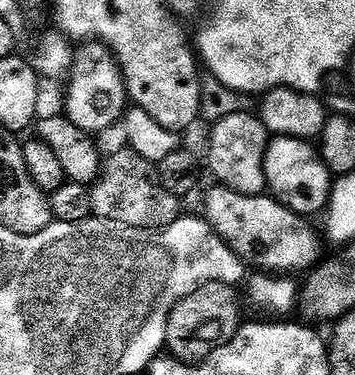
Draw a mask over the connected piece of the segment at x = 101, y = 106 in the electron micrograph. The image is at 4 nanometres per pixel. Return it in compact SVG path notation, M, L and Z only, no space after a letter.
M97 39L84 45L86 46L81 53L74 54L73 67L69 72L71 83L65 115L81 130L90 135L97 135L97 132L124 118L129 103L128 93L121 67L109 46Z

